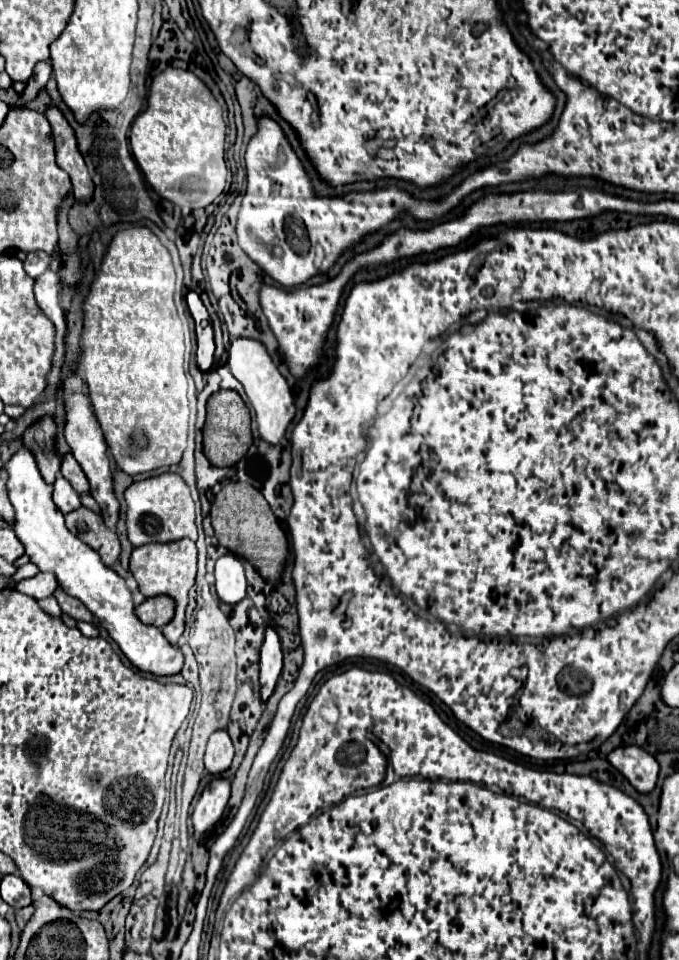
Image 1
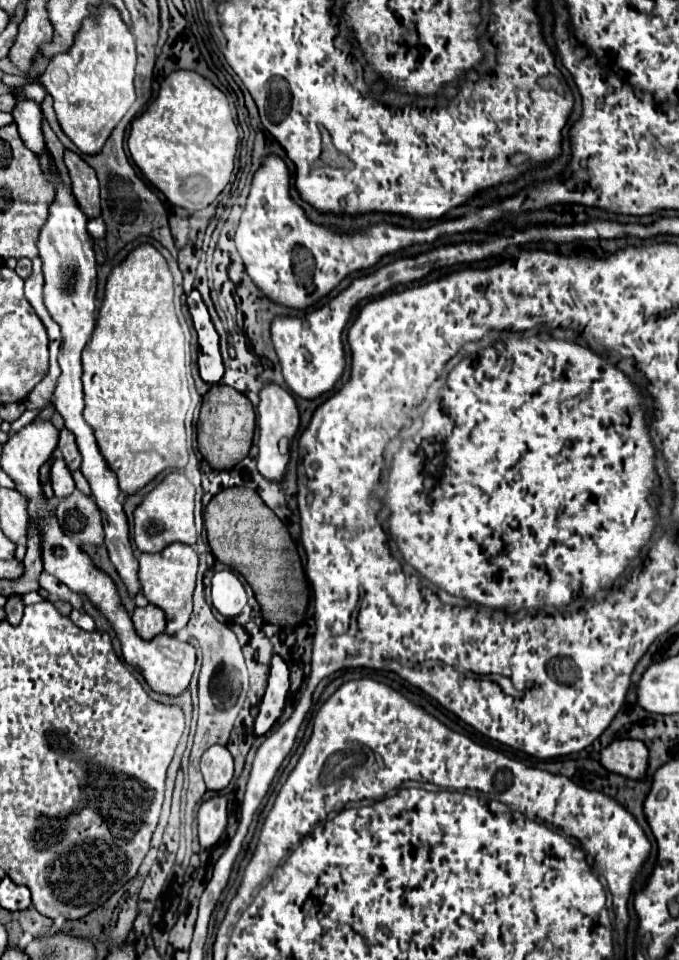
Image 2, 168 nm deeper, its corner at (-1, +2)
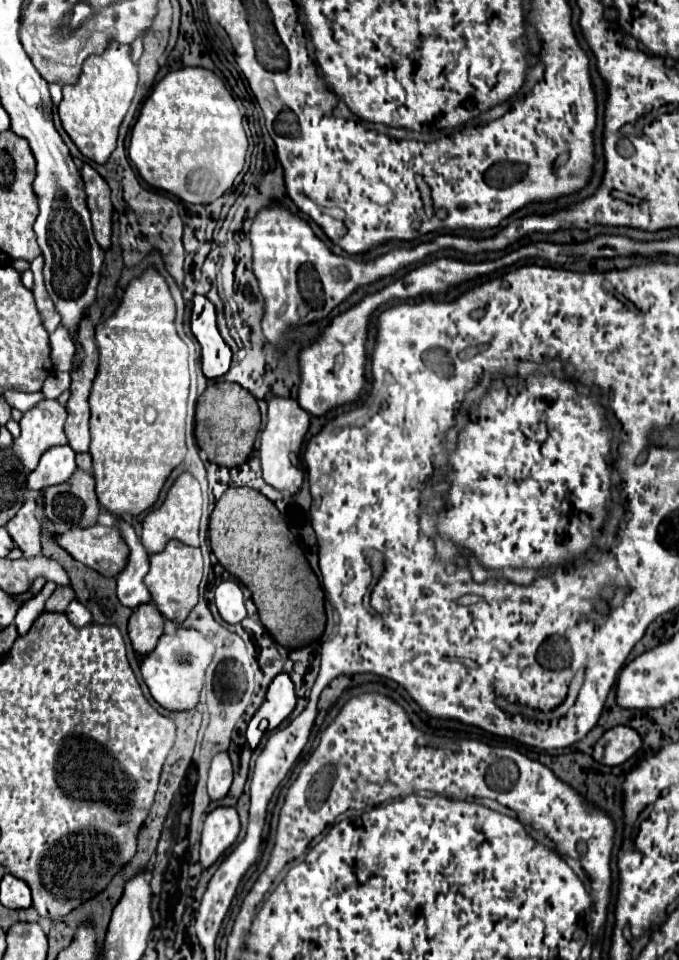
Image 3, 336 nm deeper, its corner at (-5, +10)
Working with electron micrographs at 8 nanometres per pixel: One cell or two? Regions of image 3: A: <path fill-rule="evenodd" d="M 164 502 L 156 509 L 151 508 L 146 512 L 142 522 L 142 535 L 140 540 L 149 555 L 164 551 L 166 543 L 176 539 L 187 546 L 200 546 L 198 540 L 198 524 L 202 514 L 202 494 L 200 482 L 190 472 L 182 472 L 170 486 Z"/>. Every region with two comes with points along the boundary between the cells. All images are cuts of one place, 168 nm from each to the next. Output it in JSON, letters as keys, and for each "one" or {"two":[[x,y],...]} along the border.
{"A":"one"}

